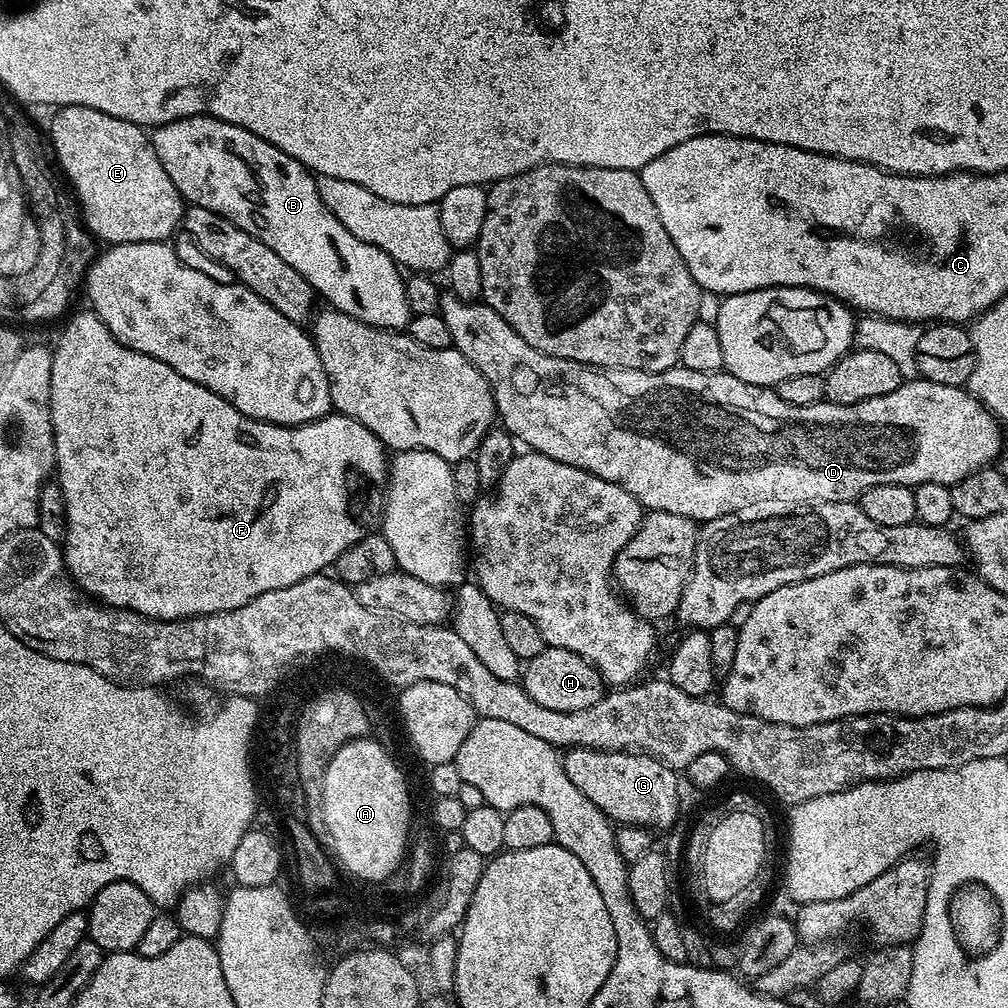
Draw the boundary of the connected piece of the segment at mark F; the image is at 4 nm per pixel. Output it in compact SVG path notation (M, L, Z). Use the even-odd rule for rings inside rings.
M74 312L67 317L68 325L61 330L52 348L50 422L56 451L54 476L60 485L68 523L62 541L64 567L85 597L110 608L128 608L155 620L185 620L187 616L229 612L238 606L246 606L246 602L258 598L258 594L294 586L294 582L302 582L302 578L331 569L347 548L366 535L364 515L368 512L368 491L387 481L390 463L384 445L374 433L366 430L366 426L339 414L291 426L268 424L265 420L243 416L226 402L226 398L218 398L214 390L206 390L206 386L182 378L182 374L166 366L166 362L158 362L158 358L150 358L150 354L130 350L130 346L118 342L95 312Z

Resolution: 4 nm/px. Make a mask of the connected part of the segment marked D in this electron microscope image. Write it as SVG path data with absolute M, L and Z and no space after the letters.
M448 290L440 297L440 317L450 329L452 347L469 360L480 371L482 378L492 391L496 403L496 414L499 423L517 441L524 443L525 449L546 454L546 458L554 458L558 462L566 462L570 466L578 466L582 470L592 472L598 478L606 478L610 482L620 484L648 512L665 512L666 514L682 514L697 522L720 520L724 516L732 516L735 512L744 512L755 504L792 504L788 506L811 506L813 504L829 504L843 500L855 501L870 486L886 486L887 484L907 484L915 486L926 482L938 482L949 486L962 478L974 474L980 468L989 467L1002 451L1000 431L1002 425L992 411L982 401L977 400L967 387L946 386L938 382L930 382L923 378L908 378L900 383L898 390L890 390L890 394L882 394L882 398L866 398L866 402L853 404L833 404L821 402L814 406L790 406L790 402L782 402L782 398L771 387L763 388L757 384L747 384L734 378L726 371L714 374L698 374L698 370L690 370L677 366L665 372L643 372L629 368L594 368L590 364L579 364L566 358L557 358L542 350L534 350L526 338L522 338L498 314L483 302L463 300Z

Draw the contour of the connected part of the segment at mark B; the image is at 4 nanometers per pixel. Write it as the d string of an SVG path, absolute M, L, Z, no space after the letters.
M187 116L162 124L151 133L150 139L154 154L158 154L158 162L162 162L162 170L170 174L170 182L174 182L189 205L210 210L234 222L238 230L246 230L246 234L266 242L282 262L294 266L294 270L310 282L313 293L319 299L321 296L325 305L337 312L350 314L350 318L375 328L407 329L413 315L406 302L406 276L400 265L386 254L386 250L362 242L362 238L354 238L354 234L350 234L350 230L326 210L326 202L318 198L316 176L290 158L290 154L282 154L282 150L258 138L258 134L242 130L242 126L234 126L213 116Z

